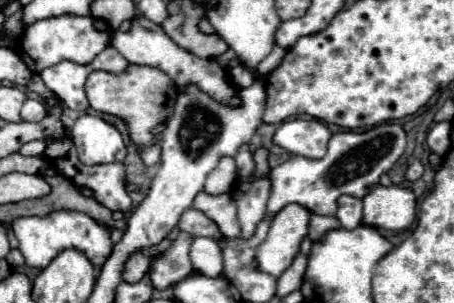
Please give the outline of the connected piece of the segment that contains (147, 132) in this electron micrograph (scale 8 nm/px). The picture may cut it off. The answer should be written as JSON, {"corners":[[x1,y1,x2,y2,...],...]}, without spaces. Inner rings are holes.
{"corners":[[129,64,121,74,105,70,91,72,85,82,85,92,93,110,113,114,127,124,129,138,155,138,153,128,165,124,171,118,177,100,177,86,165,72,161,72,159,68,135,64]]}

